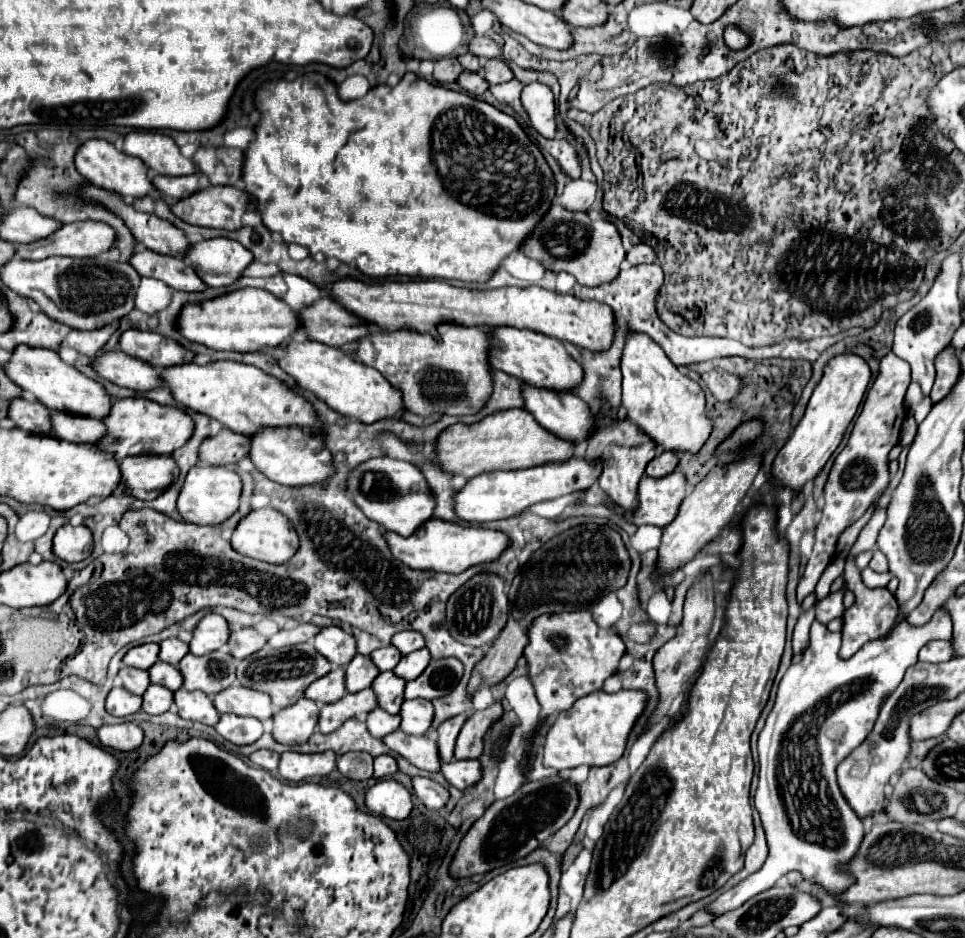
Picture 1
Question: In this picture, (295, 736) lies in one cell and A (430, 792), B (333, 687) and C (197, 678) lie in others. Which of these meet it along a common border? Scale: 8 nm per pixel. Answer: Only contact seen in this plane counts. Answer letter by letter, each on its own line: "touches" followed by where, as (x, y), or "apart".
A: apart
B: touches (312, 700)
C: apart

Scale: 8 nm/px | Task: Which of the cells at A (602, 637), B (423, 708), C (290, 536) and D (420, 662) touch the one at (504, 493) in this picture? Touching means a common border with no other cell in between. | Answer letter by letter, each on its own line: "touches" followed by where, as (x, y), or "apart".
A: apart
B: apart
C: apart
D: apart

